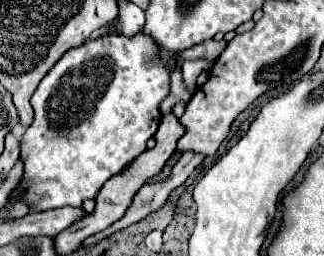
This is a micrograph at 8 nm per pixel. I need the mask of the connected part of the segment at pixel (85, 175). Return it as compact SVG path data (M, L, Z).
M111 33L69 49L59 59L59 65L43 77L31 97L35 119L21 139L19 159L23 161L23 177L17 187L17 199L25 201L31 213L67 205L81 207L85 199L95 199L107 179L117 175L147 149L147 141L155 135L161 121L159 103L167 93L169 71L161 63L153 41L143 33L135 37Z

